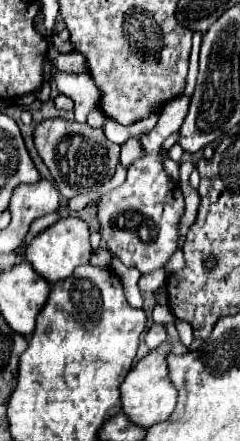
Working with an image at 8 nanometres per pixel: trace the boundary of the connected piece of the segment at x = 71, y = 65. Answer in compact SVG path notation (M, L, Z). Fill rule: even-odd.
M50 44L50 48L48 48L48 62L52 66L56 66L58 70L66 70L66 72L84 72L86 70L86 62L84 62L82 54L78 54L78 52L62 54L54 48L54 44Z

